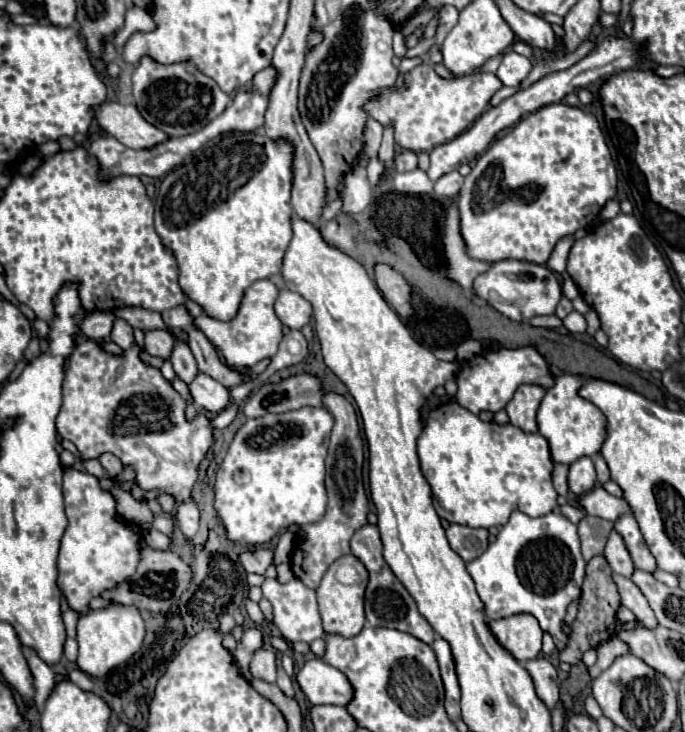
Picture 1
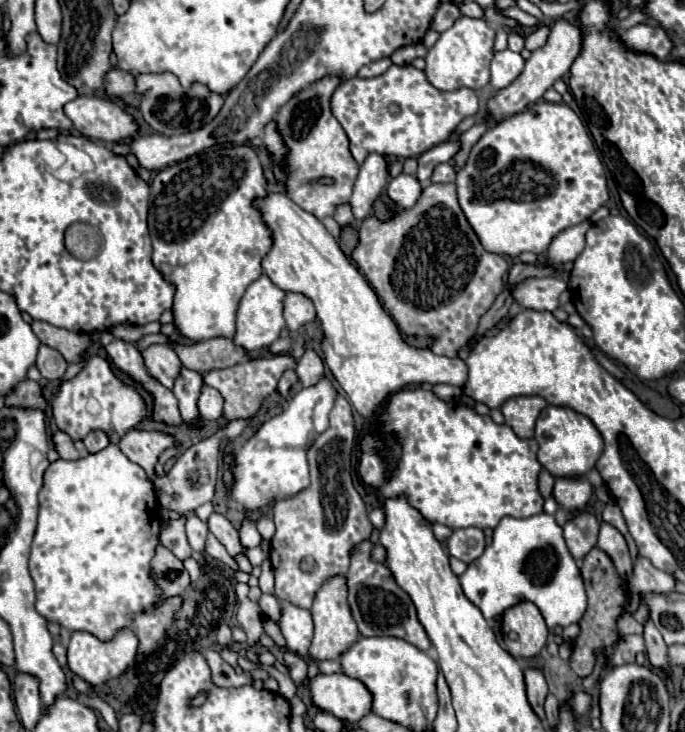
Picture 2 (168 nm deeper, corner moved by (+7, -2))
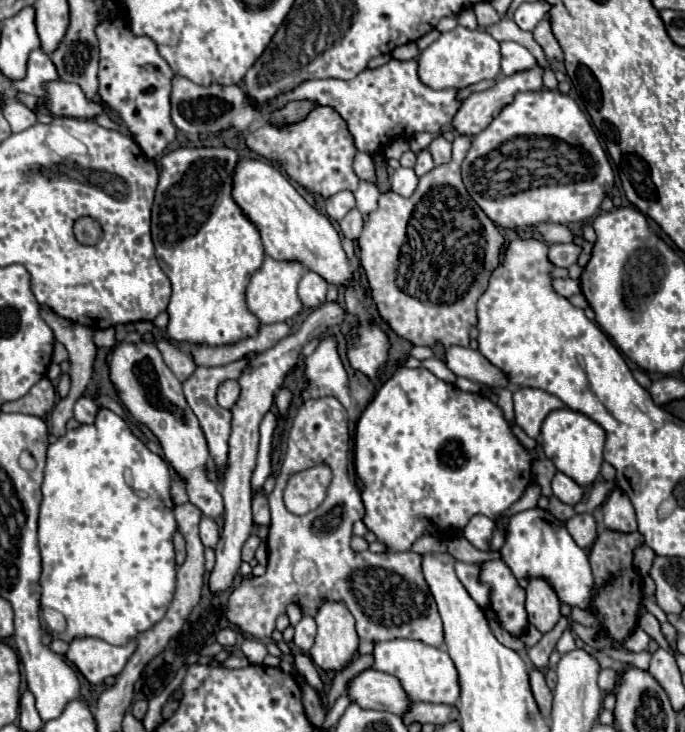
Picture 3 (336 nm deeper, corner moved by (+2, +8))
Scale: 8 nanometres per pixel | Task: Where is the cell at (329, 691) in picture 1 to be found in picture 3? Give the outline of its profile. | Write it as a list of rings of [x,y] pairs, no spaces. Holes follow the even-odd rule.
[[[372,668],[356,674],[350,680],[348,696],[362,708],[390,710],[398,716],[404,716],[412,704],[398,678]]]

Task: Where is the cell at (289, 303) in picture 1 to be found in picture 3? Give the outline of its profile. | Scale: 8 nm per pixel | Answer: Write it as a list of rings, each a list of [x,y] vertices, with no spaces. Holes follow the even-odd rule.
[[[308,270],[298,284],[298,296],[306,308],[322,306],[326,302],[326,290],[328,290],[328,282],[312,270]]]

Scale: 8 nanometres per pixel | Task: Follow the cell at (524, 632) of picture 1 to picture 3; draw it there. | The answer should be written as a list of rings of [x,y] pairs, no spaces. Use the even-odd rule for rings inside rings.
[[[530,578],[526,588],[526,610],[530,624],[540,632],[550,632],[560,618],[560,600],[544,578]]]

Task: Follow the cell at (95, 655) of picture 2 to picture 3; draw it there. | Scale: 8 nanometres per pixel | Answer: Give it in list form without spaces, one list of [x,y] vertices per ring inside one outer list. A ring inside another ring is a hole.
[[[74,638],[66,658],[82,672],[90,684],[102,684],[106,678],[118,676],[122,672],[134,650],[134,640],[130,640],[124,648],[116,648],[98,638]]]

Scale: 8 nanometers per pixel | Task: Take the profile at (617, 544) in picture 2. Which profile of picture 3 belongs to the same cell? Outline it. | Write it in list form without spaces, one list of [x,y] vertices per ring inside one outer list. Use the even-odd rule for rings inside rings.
[[[614,488],[608,496],[608,500],[602,504],[604,512],[604,524],[610,530],[622,530],[622,532],[634,532],[636,530],[636,514],[630,498],[620,490]]]

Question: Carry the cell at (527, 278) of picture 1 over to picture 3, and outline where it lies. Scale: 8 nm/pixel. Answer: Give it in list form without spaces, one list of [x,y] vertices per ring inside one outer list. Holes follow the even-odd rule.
[[[556,278],[554,280],[554,290],[558,294],[562,294],[564,298],[570,298],[574,294],[580,292],[580,280],[572,280],[572,278]]]

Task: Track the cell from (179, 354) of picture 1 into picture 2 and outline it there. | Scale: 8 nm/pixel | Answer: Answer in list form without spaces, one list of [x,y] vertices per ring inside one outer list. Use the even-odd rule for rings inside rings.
[[[181,368],[175,386],[173,386],[173,394],[179,400],[179,410],[185,422],[193,422],[197,418],[197,396],[199,390],[203,386],[201,374],[193,372],[189,368]]]

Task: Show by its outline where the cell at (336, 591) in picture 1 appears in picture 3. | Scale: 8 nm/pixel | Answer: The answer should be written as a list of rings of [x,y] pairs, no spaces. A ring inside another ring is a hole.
[[[324,602],[316,614],[316,624],[316,642],[308,656],[326,672],[342,670],[354,658],[360,644],[354,630],[354,616],[342,602]]]

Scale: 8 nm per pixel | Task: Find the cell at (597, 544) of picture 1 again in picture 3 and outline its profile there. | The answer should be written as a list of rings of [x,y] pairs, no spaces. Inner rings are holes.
[[[574,514],[566,520],[566,528],[580,548],[586,548],[596,540],[596,520],[592,514]]]

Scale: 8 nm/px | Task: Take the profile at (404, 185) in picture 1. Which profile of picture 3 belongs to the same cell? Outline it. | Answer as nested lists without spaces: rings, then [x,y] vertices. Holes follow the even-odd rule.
[[[398,168],[392,178],[390,178],[392,190],[400,196],[412,196],[412,192],[418,186],[418,176],[414,174],[412,168]]]

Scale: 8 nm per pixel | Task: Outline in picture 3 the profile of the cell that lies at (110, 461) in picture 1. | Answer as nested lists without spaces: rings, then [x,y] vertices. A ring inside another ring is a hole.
[[[80,396],[74,406],[74,418],[80,424],[92,424],[98,412],[98,404],[90,396]]]

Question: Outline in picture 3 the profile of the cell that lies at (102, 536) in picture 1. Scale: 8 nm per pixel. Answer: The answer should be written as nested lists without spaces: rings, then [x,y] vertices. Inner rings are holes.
[[[98,408],[94,424],[82,424],[74,430],[68,430],[56,442],[48,446],[44,482],[42,482],[42,504],[40,504],[40,518],[38,518],[38,542],[40,542],[40,556],[42,556],[42,576],[40,576],[40,610],[56,610],[62,612],[68,628],[64,630],[62,640],[70,642],[74,638],[94,636],[106,640],[108,644],[126,644],[128,640],[136,638],[138,634],[150,630],[156,622],[160,622],[174,598],[176,590],[176,560],[174,560],[174,544],[172,534],[178,530],[174,518],[174,502],[170,496],[170,468],[160,454],[150,452],[144,442],[130,430],[130,426],[112,410]]]

